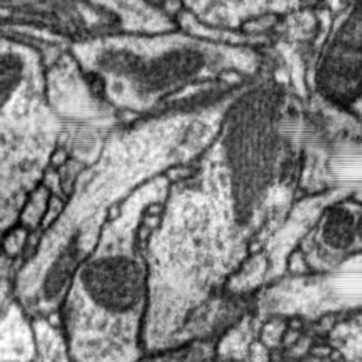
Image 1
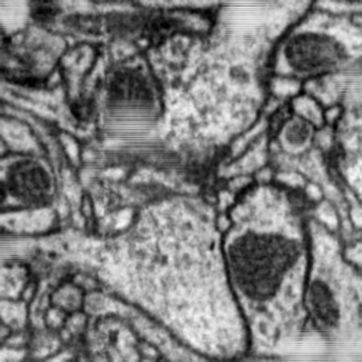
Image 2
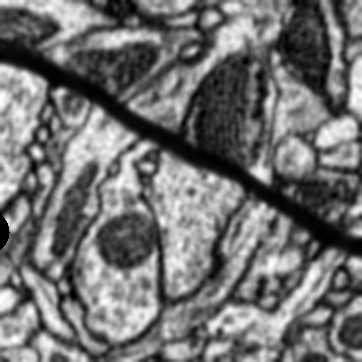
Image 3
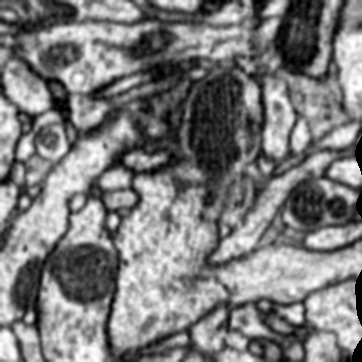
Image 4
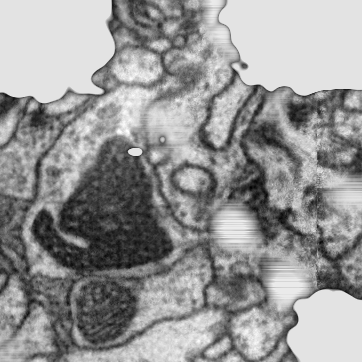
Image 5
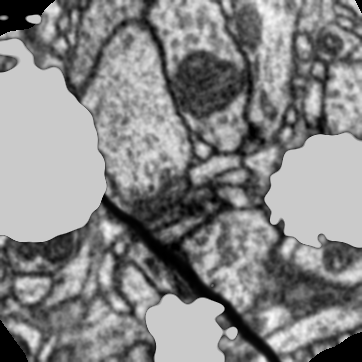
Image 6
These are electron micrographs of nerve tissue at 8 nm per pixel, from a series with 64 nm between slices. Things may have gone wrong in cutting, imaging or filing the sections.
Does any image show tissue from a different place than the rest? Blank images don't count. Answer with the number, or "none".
5

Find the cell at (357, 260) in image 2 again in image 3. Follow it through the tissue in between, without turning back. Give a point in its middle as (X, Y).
(16, 214)

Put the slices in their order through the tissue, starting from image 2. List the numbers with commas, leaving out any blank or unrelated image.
2, 6, 4, 1, 3

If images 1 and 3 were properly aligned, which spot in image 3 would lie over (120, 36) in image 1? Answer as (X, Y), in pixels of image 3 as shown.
(73, 41)

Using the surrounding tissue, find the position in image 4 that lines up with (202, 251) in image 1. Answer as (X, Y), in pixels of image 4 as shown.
(173, 236)

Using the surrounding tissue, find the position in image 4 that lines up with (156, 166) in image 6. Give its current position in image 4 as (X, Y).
(166, 226)

